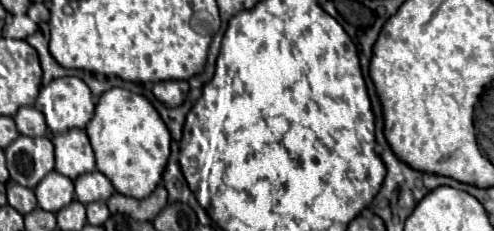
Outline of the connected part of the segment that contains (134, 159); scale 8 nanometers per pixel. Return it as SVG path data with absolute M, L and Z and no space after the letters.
M123 88L107 90L97 100L95 116L85 130L95 150L97 170L101 170L101 174L109 174L109 180L119 194L147 198L155 190L169 158L171 134L145 96Z

